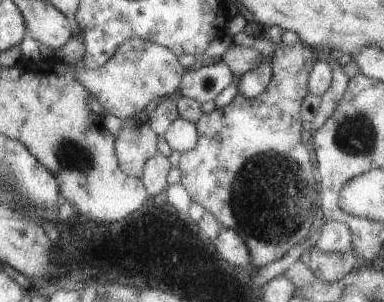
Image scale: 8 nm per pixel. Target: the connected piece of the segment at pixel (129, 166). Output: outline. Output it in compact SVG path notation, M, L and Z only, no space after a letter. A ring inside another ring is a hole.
M144 111L121 121L121 129L114 137L116 162L125 175L140 179L143 164L157 153L157 134L149 127Z

